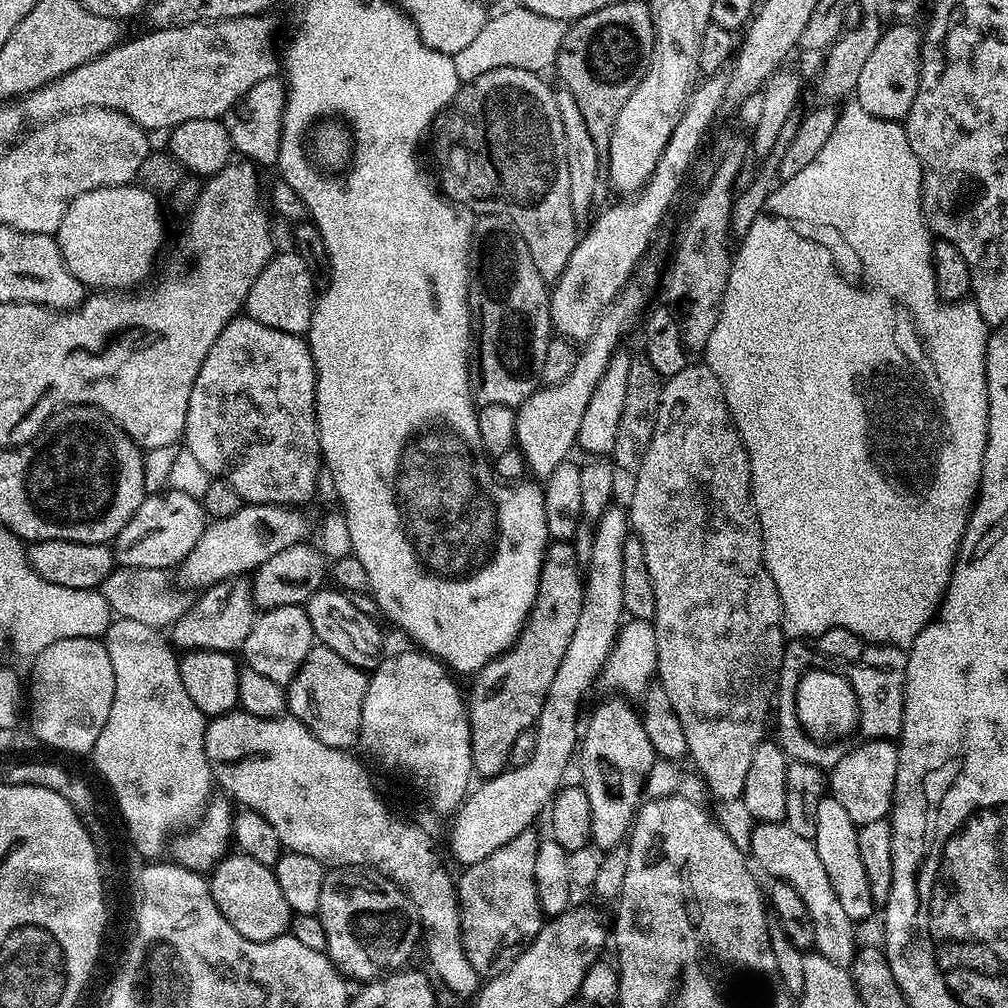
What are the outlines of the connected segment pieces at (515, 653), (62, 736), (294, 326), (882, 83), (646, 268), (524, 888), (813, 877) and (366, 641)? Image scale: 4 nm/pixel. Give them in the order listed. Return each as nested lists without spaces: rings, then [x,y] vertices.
[[[549,543],[538,578],[538,594],[528,615],[528,621],[524,623],[510,648],[475,673],[473,680],[476,681],[472,684],[472,693],[467,693],[466,696],[472,747],[472,771],[477,777],[497,776],[509,767],[510,750],[514,750],[514,742],[518,739],[518,734],[522,734],[522,730],[532,728],[538,714],[542,714],[542,702],[546,702],[550,682],[554,682],[554,674],[558,674],[558,666],[562,666],[562,657],[566,655],[566,650],[570,646],[570,637],[576,629],[578,614],[582,611],[583,593],[582,565],[576,561],[576,552],[572,549],[571,543]]]
[[[62,638],[62,642],[47,644],[31,664],[32,681],[26,684],[26,712],[32,715],[32,735],[41,745],[49,744],[60,752],[91,753],[110,716],[115,694],[114,667],[105,641],[100,638]]]
[[[288,250],[273,255],[270,263],[254,278],[254,286],[250,286],[246,316],[257,320],[264,326],[274,330],[289,332],[295,336],[304,336],[312,321],[314,307],[314,281],[312,271],[302,262],[302,258],[295,251]]]
[[[896,22],[893,28],[885,27],[878,39],[878,46],[870,53],[863,65],[858,84],[854,91],[855,103],[872,114],[874,118],[903,121],[910,106],[914,106],[914,94],[918,94],[920,81],[921,29],[911,28],[908,22]]]
[[[650,258],[636,268],[634,275],[620,291],[616,301],[605,308],[604,313],[598,318],[594,330],[588,335],[588,339],[583,341],[579,349],[574,370],[570,370],[570,378],[566,382],[549,384],[537,388],[526,402],[522,402],[520,407],[515,409],[516,414],[516,436],[515,447],[519,448],[524,461],[527,464],[529,473],[540,476],[536,478],[546,478],[562,461],[569,459],[571,448],[577,447],[576,435],[578,426],[582,426],[582,413],[586,411],[586,406],[590,402],[590,394],[594,394],[594,386],[598,386],[598,378],[606,374],[606,366],[610,358],[621,347],[620,339],[624,332],[632,328],[632,323],[636,319],[641,319],[645,311],[644,303],[648,300],[648,290],[658,284],[658,277],[662,268],[659,268]]]
[[[536,830],[510,838],[506,846],[498,846],[490,858],[474,862],[458,876],[456,895],[460,898],[460,933],[462,946],[470,966],[482,978],[506,971],[536,937],[546,917],[538,902],[538,886],[534,874],[534,858],[542,836]]]
[[[784,822],[778,824],[757,823],[752,835],[751,859],[760,863],[760,868],[770,875],[776,876],[783,883],[794,886],[794,890],[806,902],[806,910],[810,910],[810,918],[814,918],[814,948],[821,956],[830,958],[838,966],[848,968],[856,957],[858,943],[856,944],[856,928],[846,910],[838,902],[838,894],[834,892],[834,886],[830,884],[830,877],[822,867],[822,861],[818,858],[818,850],[815,843],[801,835],[794,834],[790,826]]]
[[[325,586],[310,597],[306,607],[312,635],[323,647],[334,650],[334,654],[346,658],[346,662],[350,662],[356,668],[375,670],[380,665],[385,655],[384,636],[376,625],[377,621],[362,614],[350,602],[347,594]]]

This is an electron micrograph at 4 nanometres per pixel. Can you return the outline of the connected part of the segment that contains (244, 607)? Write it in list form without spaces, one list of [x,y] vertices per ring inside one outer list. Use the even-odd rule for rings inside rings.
[[[247,575],[231,576],[203,589],[193,599],[190,608],[171,626],[170,640],[184,652],[195,652],[201,648],[211,652],[235,653],[243,649],[257,615],[258,609],[252,603],[251,579]]]

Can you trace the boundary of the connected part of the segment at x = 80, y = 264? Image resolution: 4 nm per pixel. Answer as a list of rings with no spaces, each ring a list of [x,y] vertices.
[[[133,182],[90,190],[70,202],[62,226],[56,231],[56,245],[70,274],[85,289],[132,290],[153,275],[156,251],[164,240],[164,224],[156,200],[157,193]]]

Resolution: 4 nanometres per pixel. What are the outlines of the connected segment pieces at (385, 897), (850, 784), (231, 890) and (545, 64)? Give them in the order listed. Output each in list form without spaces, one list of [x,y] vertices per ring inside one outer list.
[[[359,866],[325,871],[316,915],[326,932],[328,959],[341,976],[359,982],[403,969],[422,936],[411,898],[380,873]]]
[[[865,740],[842,756],[830,769],[830,794],[842,802],[855,824],[878,822],[892,811],[894,786],[898,778],[899,747],[892,740]]]
[[[229,854],[212,869],[207,885],[218,910],[238,934],[251,940],[273,940],[289,931],[294,913],[286,906],[278,878],[269,865],[254,862],[249,856]]]
[[[517,6],[493,15],[482,31],[452,57],[454,70],[461,82],[467,82],[495,68],[551,69],[556,62],[560,44],[564,41],[565,25],[554,18],[534,14],[529,8]]]

